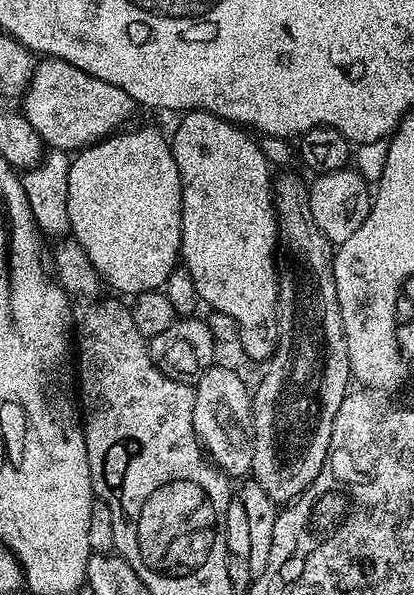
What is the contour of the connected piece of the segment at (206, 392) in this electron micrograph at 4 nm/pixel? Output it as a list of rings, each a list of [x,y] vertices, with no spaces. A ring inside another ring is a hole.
[[[212,364],[205,373],[194,383],[195,407],[193,408],[193,426],[195,435],[199,438],[199,443],[203,445],[203,453],[210,458],[212,464],[217,469],[232,479],[238,480],[239,477],[250,475],[251,465],[253,464],[253,440],[255,439],[255,429],[253,428],[253,401],[252,391],[247,390],[243,383],[243,378],[235,370],[230,370],[227,366]]]

